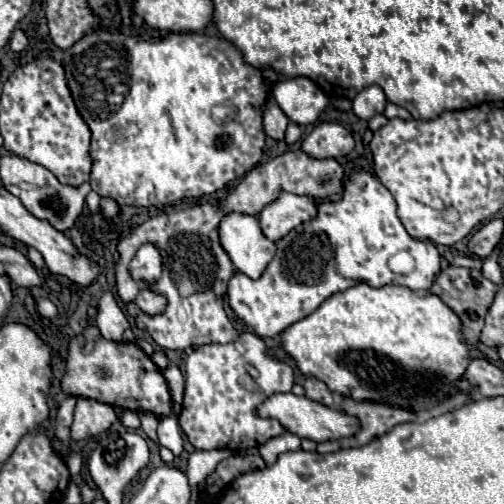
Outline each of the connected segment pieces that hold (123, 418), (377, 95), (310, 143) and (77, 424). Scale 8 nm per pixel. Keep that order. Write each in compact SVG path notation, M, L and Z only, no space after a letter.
M127 410L123 414L121 414L119 416L119 420L128 429L136 430L141 426L138 414L130 410Z
M368 86L364 88L352 102L352 110L358 118L362 120L370 120L372 116L376 114L382 114L384 112L384 106L386 106L386 96L384 96L384 90L380 86Z
M320 122L302 142L310 158L344 158L354 150L352 134L334 122Z
M78 398L70 436L74 440L88 440L92 436L100 436L114 424L114 420L116 412L112 406L88 398Z

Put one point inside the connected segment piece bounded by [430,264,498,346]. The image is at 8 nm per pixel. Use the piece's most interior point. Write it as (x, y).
(470, 295)

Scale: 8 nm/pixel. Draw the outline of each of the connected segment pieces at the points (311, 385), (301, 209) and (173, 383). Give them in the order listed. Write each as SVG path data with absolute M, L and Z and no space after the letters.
M308 376L306 382L304 382L304 388L306 388L306 396L308 396L310 400L316 400L316 402L320 402L320 404L324 404L324 406L332 406L334 396L332 396L332 392L328 390L328 386L326 386L324 382L320 382L318 378Z
M282 192L276 202L262 210L260 226L266 238L278 242L300 222L308 222L308 218L316 218L316 202L308 196Z
M170 366L168 370L164 370L164 378L166 378L168 386L170 386L172 398L180 400L180 396L184 394L184 376L182 376L180 368L178 366Z

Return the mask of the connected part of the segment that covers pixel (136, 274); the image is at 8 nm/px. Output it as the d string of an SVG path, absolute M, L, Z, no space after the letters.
M144 244L130 262L130 274L134 280L154 282L160 276L160 252L152 244Z

